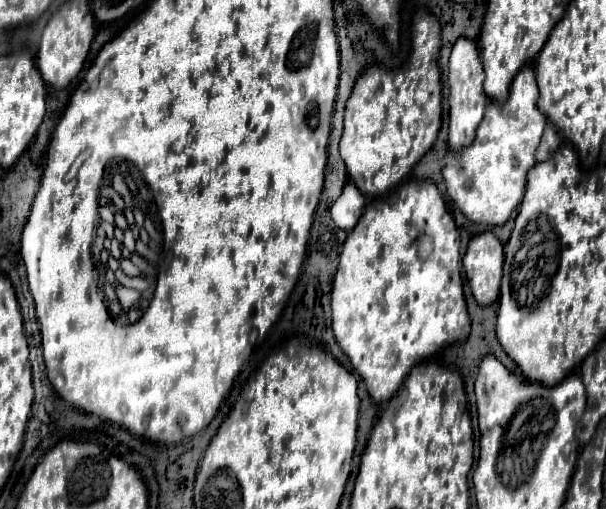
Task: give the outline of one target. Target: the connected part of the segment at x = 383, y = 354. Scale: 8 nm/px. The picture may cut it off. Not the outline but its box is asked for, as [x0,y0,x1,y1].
[331,181,471,403]

